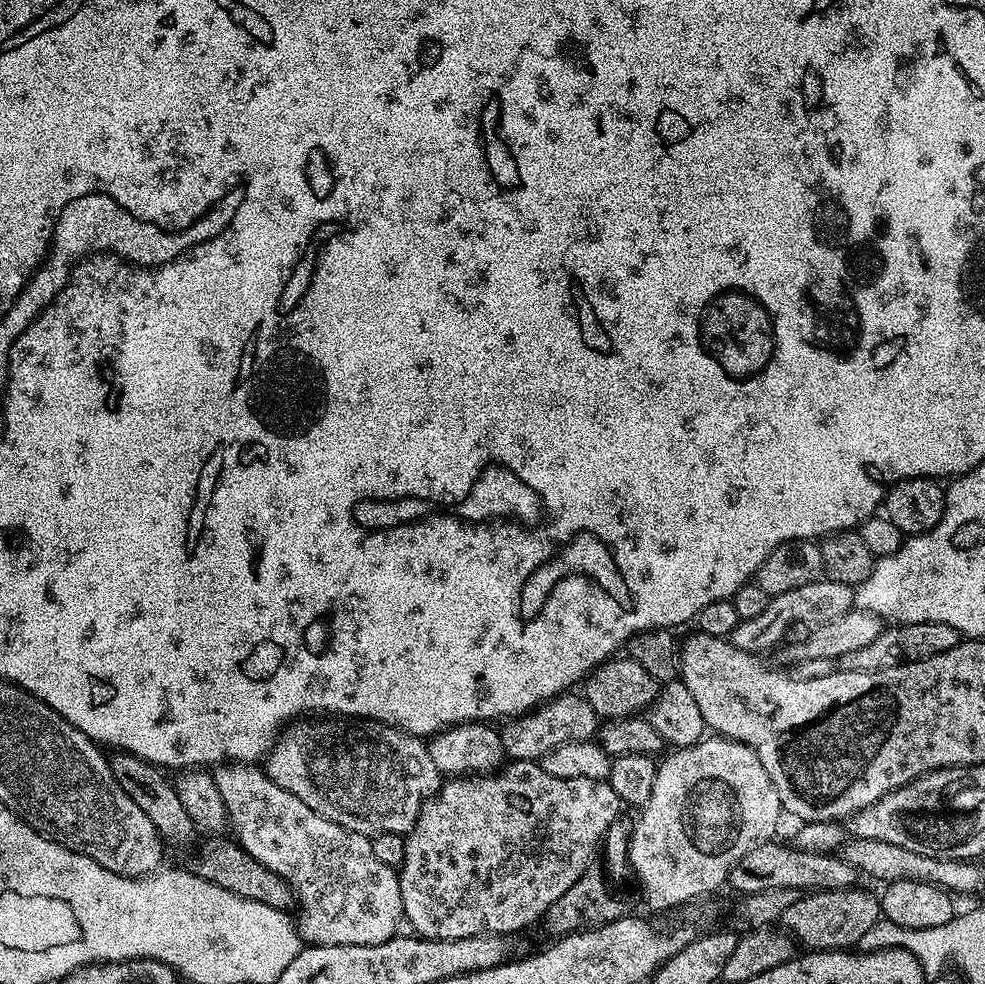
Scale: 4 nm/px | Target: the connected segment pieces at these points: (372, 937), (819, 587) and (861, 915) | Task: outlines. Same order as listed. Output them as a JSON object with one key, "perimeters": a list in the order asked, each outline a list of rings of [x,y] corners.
{"perimeters":[[[[225,762],[215,769],[214,775],[231,827],[236,827],[235,839],[251,856],[258,858],[262,866],[281,876],[295,893],[300,913],[295,913],[294,919],[305,945],[378,946],[397,935],[399,928],[396,927],[402,924],[404,914],[400,877],[397,869],[386,866],[386,862],[374,854],[369,837],[346,830],[338,822],[310,810],[302,798],[294,798],[290,790],[275,784],[259,767]]],[[[821,578],[806,586],[798,586],[798,590],[786,590],[786,594],[771,597],[762,614],[754,618],[746,618],[736,625],[730,637],[738,650],[746,650],[757,654],[765,654],[781,639],[788,635],[792,623],[806,623],[809,626],[834,622],[834,618],[842,618],[854,608],[853,585],[843,584],[837,580]]],[[[860,887],[812,890],[801,895],[780,915],[783,931],[808,950],[855,949],[866,930],[882,918],[879,895]]]]}

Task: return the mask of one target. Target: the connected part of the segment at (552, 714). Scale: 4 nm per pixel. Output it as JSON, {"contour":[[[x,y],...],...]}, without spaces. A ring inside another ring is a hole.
{"contour":[[[561,694],[518,716],[505,719],[498,728],[505,757],[513,760],[535,760],[568,740],[592,740],[598,732],[596,711],[580,694]]]}

